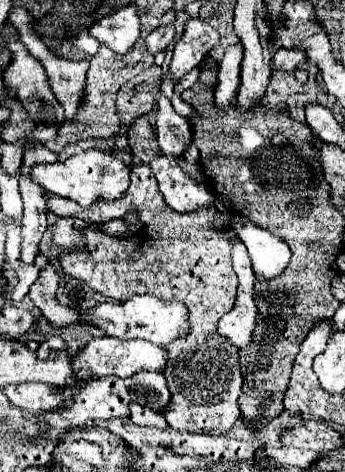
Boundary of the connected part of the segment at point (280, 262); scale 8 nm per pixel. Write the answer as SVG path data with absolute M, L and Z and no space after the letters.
M233 215L233 229L239 233L241 241L245 241L257 277L273 279L283 273L291 259L289 245L279 241L277 235L271 235L269 231L253 225L239 215Z

